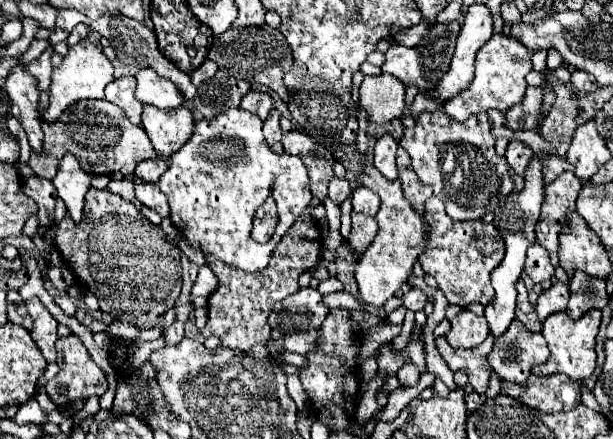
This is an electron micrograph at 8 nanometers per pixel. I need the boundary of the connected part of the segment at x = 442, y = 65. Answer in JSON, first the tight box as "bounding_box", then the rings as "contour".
{"bounding_box":[380,21,460,93],"contour":[[[458,21],[446,23],[446,25],[432,25],[430,29],[430,37],[416,45],[416,47],[404,47],[404,45],[392,45],[386,51],[386,61],[380,67],[384,73],[390,73],[394,77],[398,77],[406,87],[416,87],[420,93],[428,93],[432,91],[432,87],[436,87],[436,83],[440,83],[442,75],[448,71],[452,55],[454,55],[454,47],[456,47],[456,37],[458,37],[460,25]]]}

